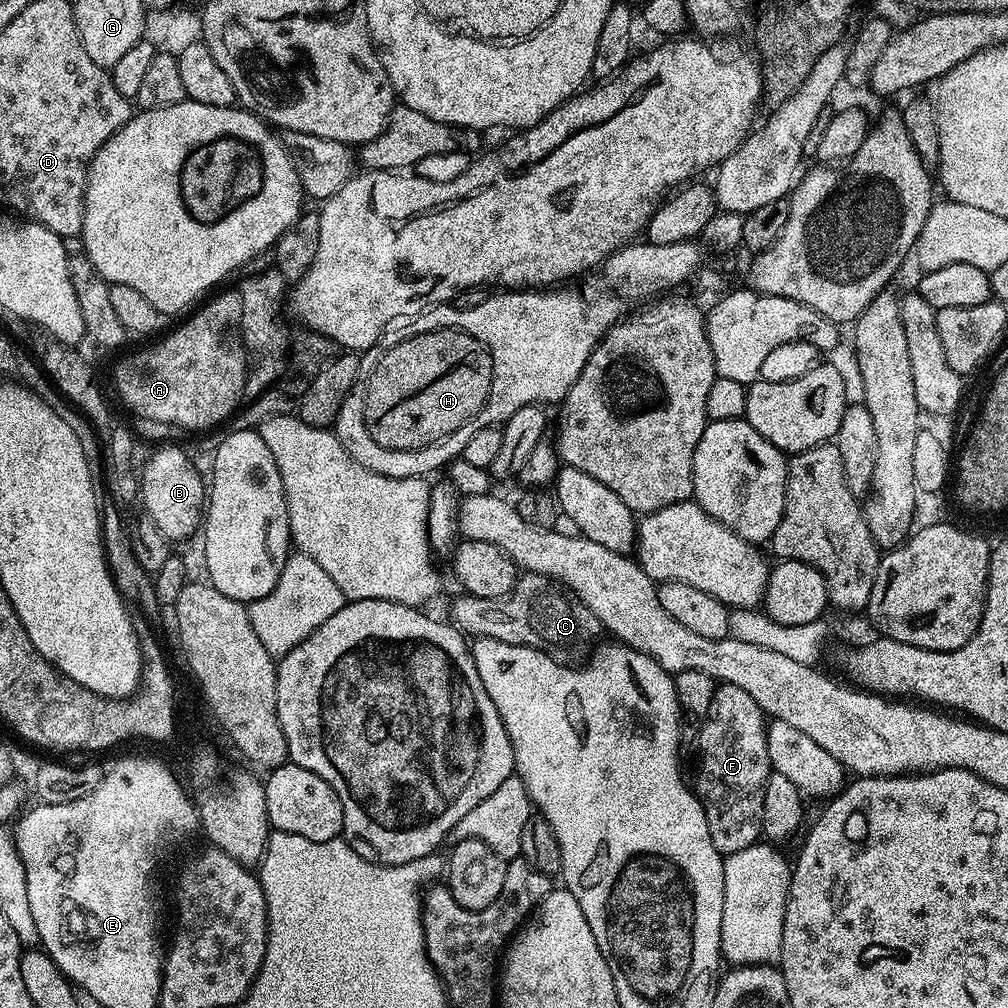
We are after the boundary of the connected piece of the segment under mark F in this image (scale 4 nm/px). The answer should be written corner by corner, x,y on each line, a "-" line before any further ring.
726,683
717,687
714,702
710,702
710,710
701,724
704,725
700,728
700,773
696,776
696,784
694,780
694,791
706,814
706,822
710,826
710,842
714,842
714,850
718,850
723,857
738,854
738,850
746,850
746,846
757,843
764,831
764,787
769,774
773,772
770,756
767,754
768,724
758,702
754,702
754,698
746,694
746,690

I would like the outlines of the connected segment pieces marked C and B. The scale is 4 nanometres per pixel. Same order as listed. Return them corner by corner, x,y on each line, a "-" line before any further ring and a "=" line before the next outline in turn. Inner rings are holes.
524,572
510,594
502,598
460,594
452,604
450,620
469,637
485,636
514,646
542,648
560,664
569,666
579,665
593,651
594,645
601,639
599,636
602,636
600,619
585,606
583,599
573,596
557,580
533,572
=
160,448
140,473
140,497
147,519
156,523
156,530
169,542
197,535
206,516
206,480
200,477
192,460
180,448

